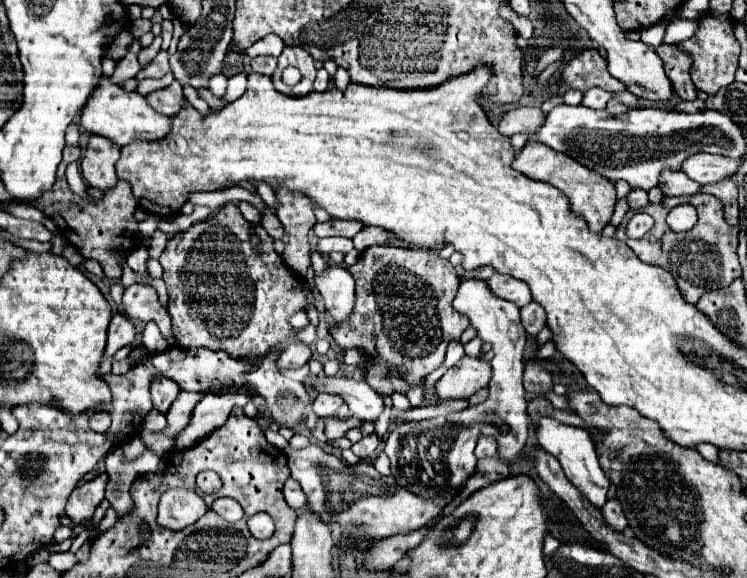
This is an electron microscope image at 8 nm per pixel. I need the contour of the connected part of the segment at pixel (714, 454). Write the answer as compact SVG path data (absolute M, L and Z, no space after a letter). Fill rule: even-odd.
M701 443L697 445L695 449L704 457L704 459L708 459L708 461L714 461L714 463L718 463L718 453L720 453L720 449L718 447L714 447L714 445L710 443Z

